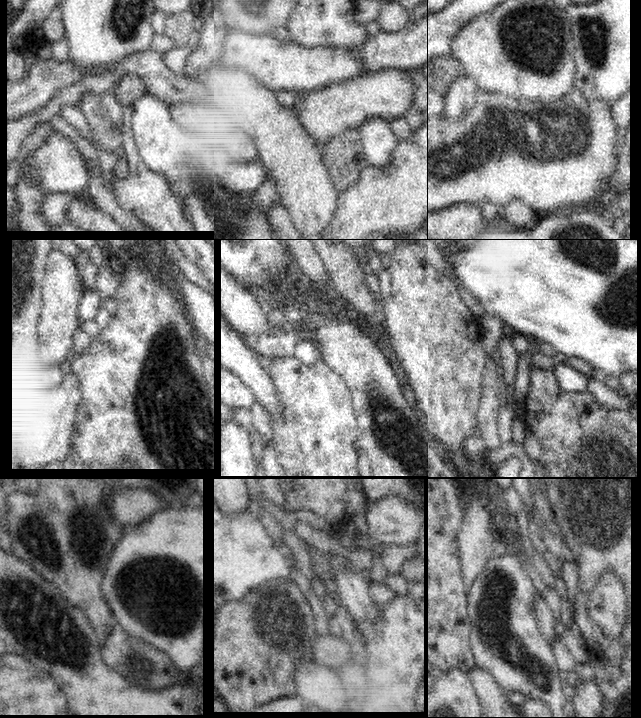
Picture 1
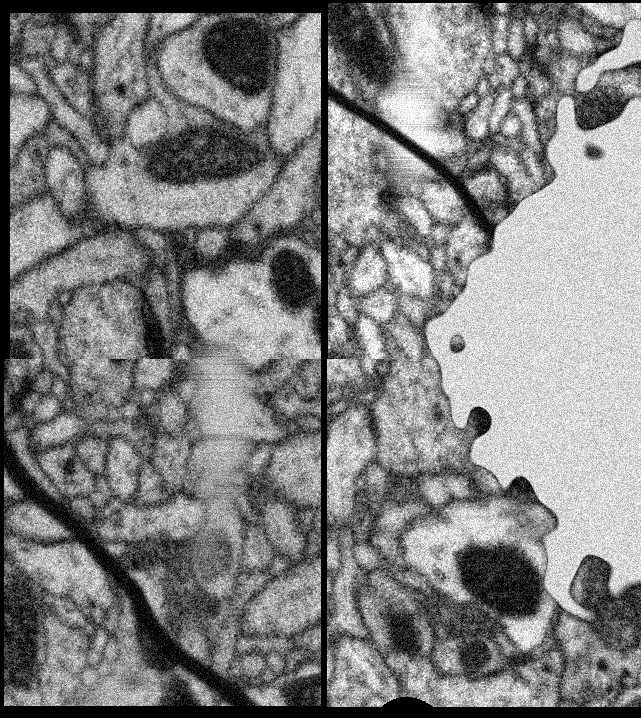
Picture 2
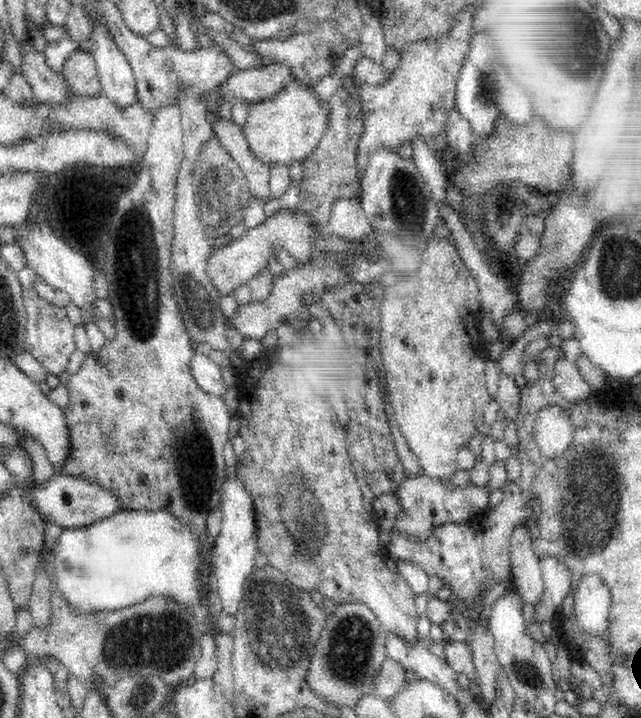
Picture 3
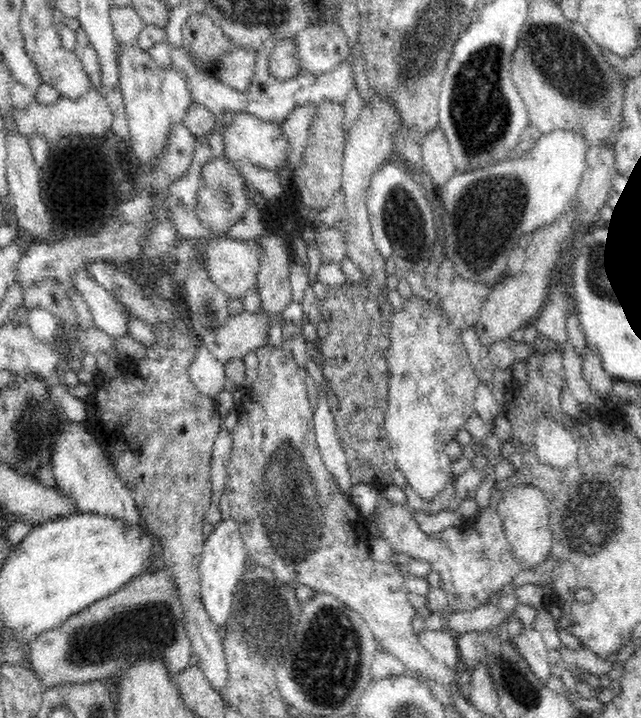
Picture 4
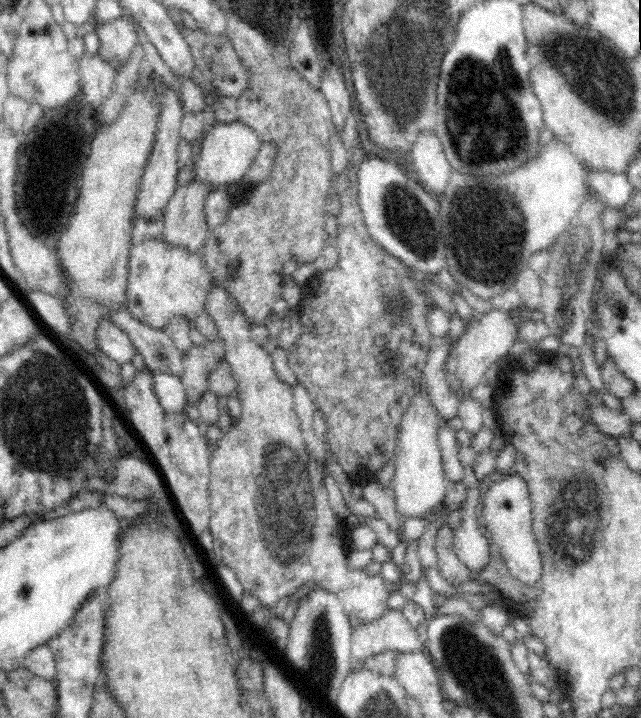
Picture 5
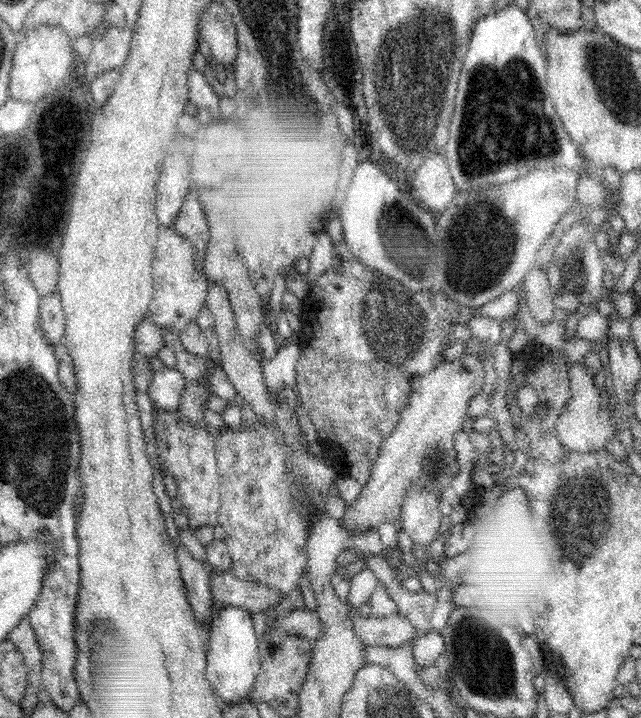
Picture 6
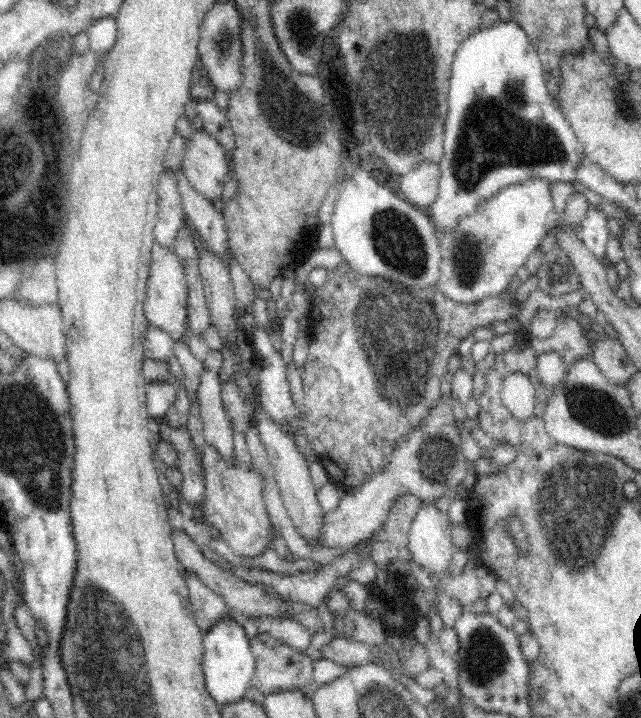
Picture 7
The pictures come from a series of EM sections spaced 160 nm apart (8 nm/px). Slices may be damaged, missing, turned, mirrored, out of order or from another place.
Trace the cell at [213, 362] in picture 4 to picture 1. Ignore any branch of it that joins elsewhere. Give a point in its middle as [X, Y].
[226, 387]

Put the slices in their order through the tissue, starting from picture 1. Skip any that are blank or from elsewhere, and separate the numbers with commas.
1, 2, 3, 4, 5, 6, 7

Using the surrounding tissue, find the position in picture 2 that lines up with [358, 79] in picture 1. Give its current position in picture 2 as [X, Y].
[42, 97]

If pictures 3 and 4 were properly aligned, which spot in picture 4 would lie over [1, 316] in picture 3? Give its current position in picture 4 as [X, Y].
[3, 310]

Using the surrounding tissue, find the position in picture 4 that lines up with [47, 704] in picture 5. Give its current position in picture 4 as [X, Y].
[28, 704]

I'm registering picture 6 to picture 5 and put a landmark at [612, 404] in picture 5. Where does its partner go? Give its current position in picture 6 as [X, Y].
[624, 409]

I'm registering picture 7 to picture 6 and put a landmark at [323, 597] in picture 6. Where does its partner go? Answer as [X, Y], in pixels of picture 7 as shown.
[323, 591]

